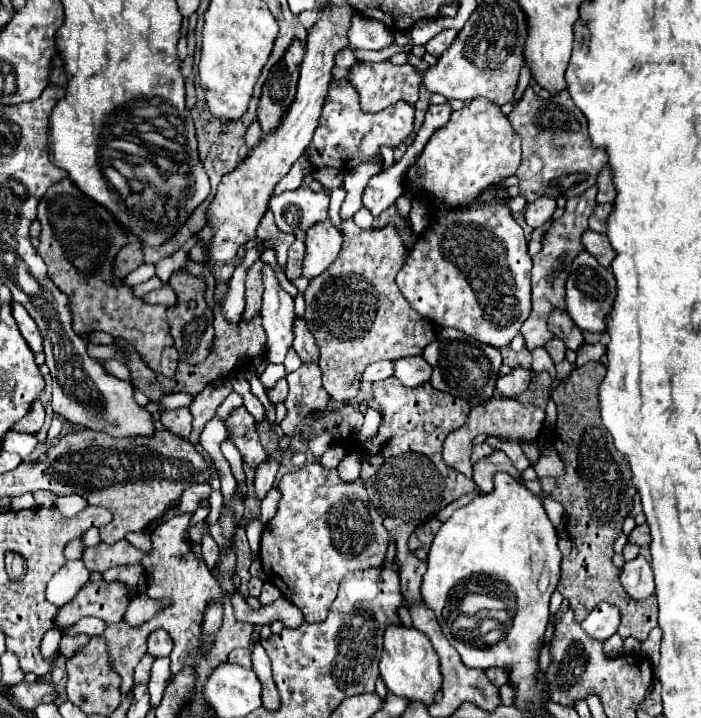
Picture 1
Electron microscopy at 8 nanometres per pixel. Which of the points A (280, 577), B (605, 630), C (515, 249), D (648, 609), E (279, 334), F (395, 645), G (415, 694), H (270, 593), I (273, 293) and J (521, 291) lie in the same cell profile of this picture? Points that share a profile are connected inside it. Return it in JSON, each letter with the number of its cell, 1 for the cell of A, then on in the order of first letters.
{"A":1,"B":2,"C":3,"D":4,"E":5,"F":6,"G":6,"H":7,"I":5,"J":3}

